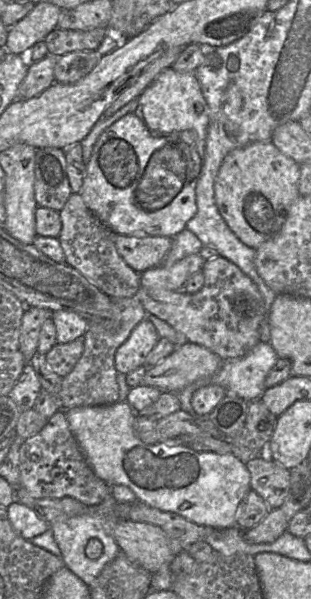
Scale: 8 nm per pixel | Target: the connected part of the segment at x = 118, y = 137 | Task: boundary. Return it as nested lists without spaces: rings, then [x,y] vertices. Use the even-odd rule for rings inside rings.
[[[172,67],[163,70],[139,96],[135,110],[117,120],[100,135],[94,145],[91,158],[86,164],[86,174],[79,194],[87,207],[115,234],[165,236],[171,238],[176,236],[186,228],[187,222],[195,216],[197,211],[196,184],[204,160],[208,125],[209,108],[195,74],[177,72]]]

